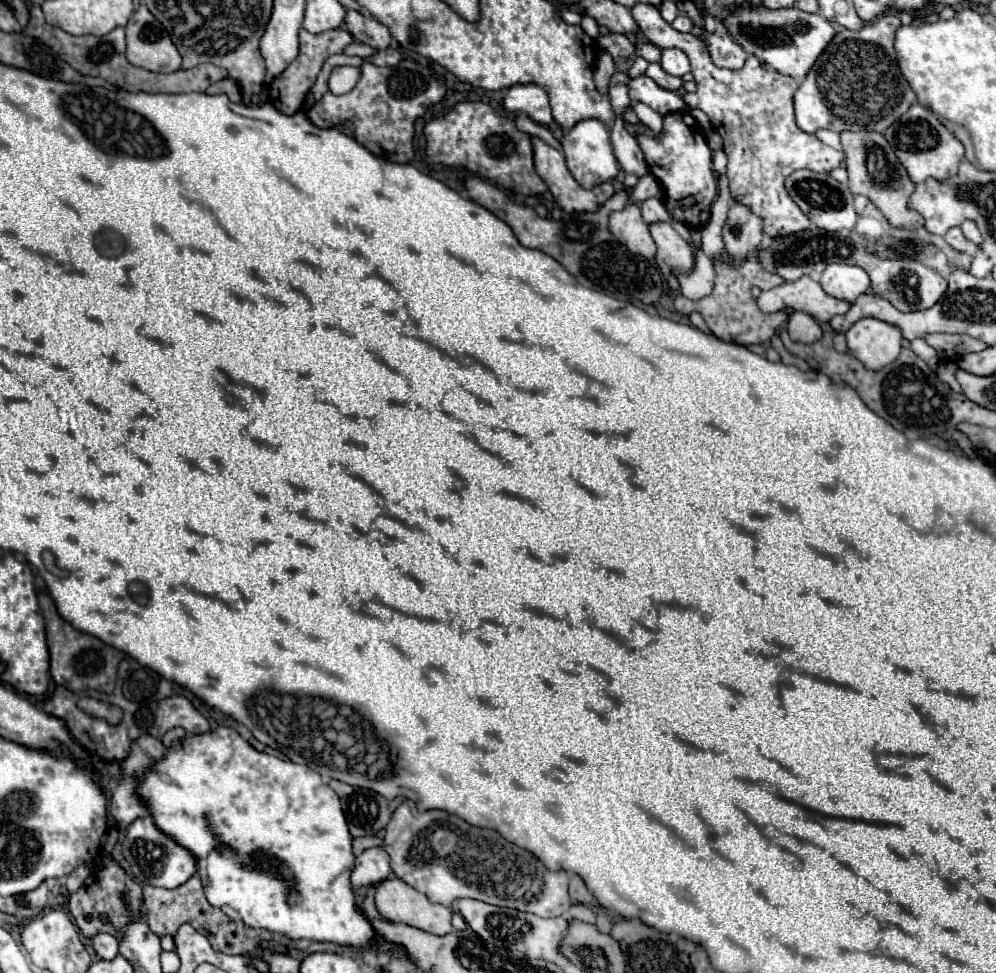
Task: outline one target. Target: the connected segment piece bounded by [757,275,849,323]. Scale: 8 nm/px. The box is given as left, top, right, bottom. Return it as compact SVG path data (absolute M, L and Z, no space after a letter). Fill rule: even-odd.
M803 275L797 281L787 281L775 289L763 291L757 299L757 305L763 313L775 313L783 307L793 311L805 311L819 323L831 321L831 317L847 313L849 303L829 297L817 281L809 281L809 275Z

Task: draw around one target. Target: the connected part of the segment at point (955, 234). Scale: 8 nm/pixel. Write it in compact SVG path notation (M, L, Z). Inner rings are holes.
M959 227L949 229L949 231L945 233L945 241L947 241L955 251L965 251L965 249L967 249L967 239L965 239L965 235L961 233Z

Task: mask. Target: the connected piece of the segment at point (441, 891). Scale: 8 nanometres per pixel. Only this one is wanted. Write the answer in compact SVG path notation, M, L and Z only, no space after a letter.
M403 801L387 825L383 849L391 855L393 873L439 905L471 897L539 917L567 915L571 907L567 871L547 871L531 853L521 851L497 831L473 827L441 809L421 813L413 801Z

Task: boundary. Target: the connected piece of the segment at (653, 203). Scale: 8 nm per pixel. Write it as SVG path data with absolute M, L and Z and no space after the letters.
M647 199L641 203L641 211L643 211L643 221L647 225L651 223L659 223L659 221L671 221L665 203L661 199Z

